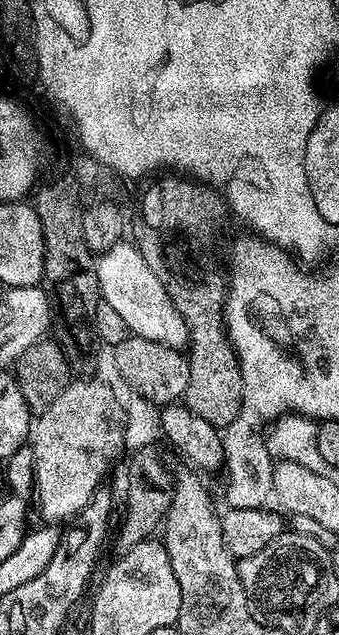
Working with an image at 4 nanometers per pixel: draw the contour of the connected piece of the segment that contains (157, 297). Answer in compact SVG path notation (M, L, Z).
M120 241L112 245L112 249L97 256L96 270L101 302L112 305L112 309L120 313L131 335L139 335L148 341L160 341L160 345L185 348L190 342L190 334L184 325L184 317L180 317L176 305L172 305L172 297L164 293L160 277L156 277L152 269L148 269L148 261L144 261L141 250L126 242Z

